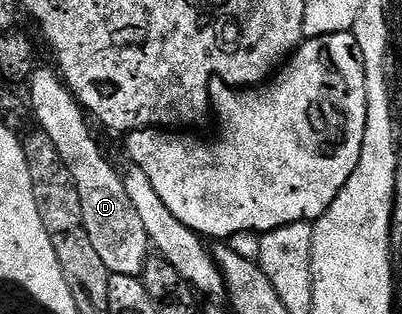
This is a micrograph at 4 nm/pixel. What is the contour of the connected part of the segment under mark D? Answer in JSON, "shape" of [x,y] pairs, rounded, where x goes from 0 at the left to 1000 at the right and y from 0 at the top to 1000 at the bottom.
{"shape":[[[104,213],[80,223],[62,280],[72,341],[107,411],[107,430],[134,462],[139,497],[174,551],[179,605],[194,656],[201,659],[204,720],[224,787],[269,873],[301,873],[326,885],[348,879],[376,787],[366,739],[341,688],[318,611],[311,608],[303,561],[271,525],[231,449],[211,392],[214,369],[204,338],[134,223],[122,226]]]}

